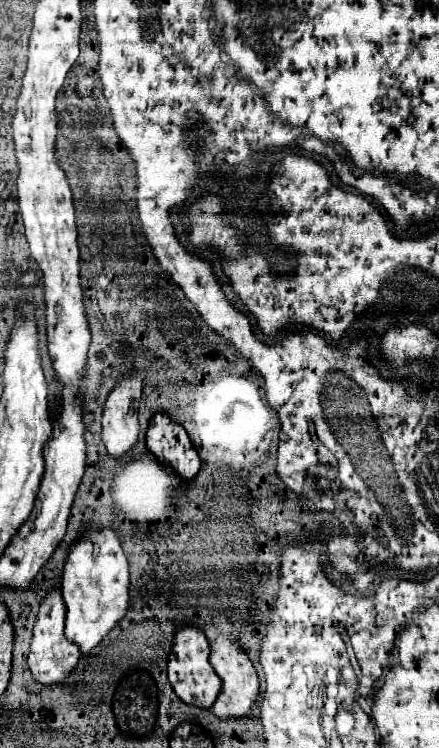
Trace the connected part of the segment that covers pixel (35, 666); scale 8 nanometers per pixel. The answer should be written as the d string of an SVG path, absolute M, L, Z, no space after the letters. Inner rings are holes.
M55 590L47 594L47 598L39 608L39 616L33 628L31 652L29 652L29 670L33 678L43 686L61 686L63 682L67 682L67 678L75 672L77 662L81 658L79 648L73 642L67 642L63 634L63 626L65 626L65 602L61 598L61 592Z

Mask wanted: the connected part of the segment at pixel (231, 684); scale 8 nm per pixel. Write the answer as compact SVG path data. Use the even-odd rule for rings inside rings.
M219 636L213 644L211 644L211 666L215 668L215 672L219 674L219 678L223 680L223 690L219 694L219 698L213 704L213 714L223 720L239 720L239 718L247 718L257 696L259 696L259 680L257 680L257 672L251 664L251 660L247 658L247 654L243 654L237 646L237 642L229 640L227 636Z

